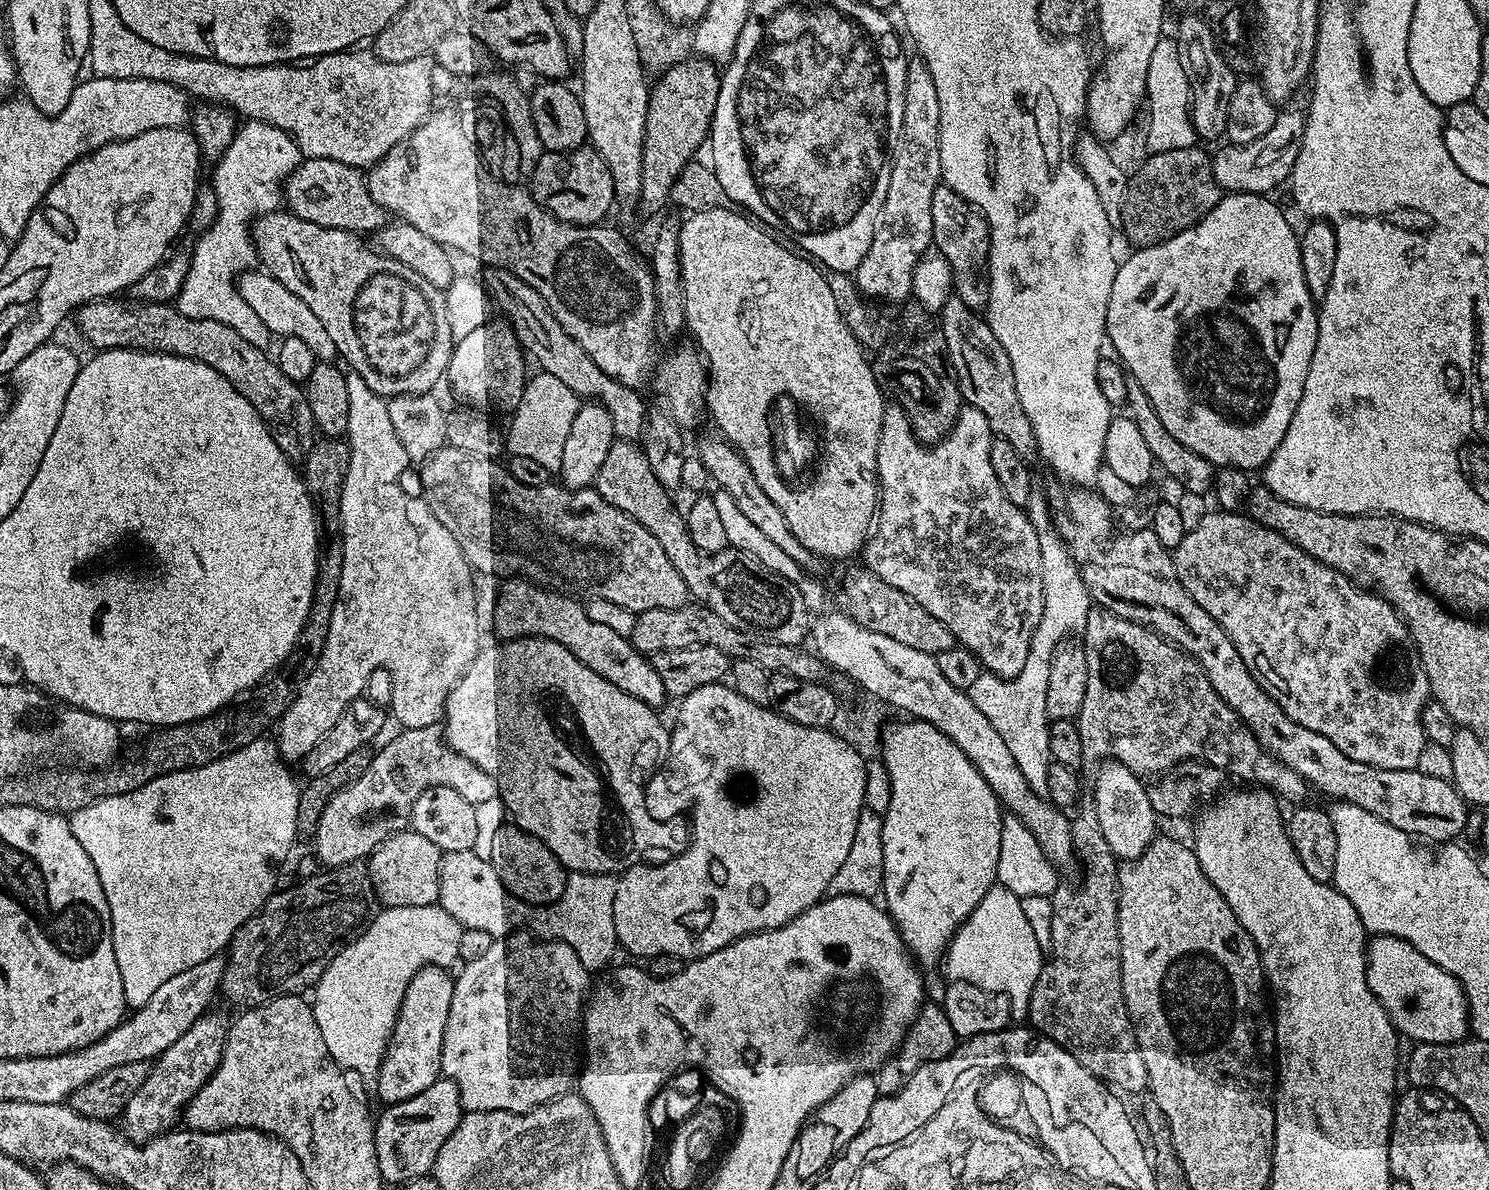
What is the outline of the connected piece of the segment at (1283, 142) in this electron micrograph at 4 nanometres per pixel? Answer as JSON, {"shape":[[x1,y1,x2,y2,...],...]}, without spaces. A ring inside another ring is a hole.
{"shape":[[1288,108,1284,114,1284,121,1276,124,1272,132,1268,133,1267,139,1260,140,1259,143,1253,142,1250,148,1246,149,1231,149,1231,151,1223,152,1219,156,1215,164,1210,166,1210,173,1216,184,1225,193,1231,194,1234,192,1255,192,1257,194,1268,194,1270,190,1278,188,1284,182,1280,176,1288,168,1288,159,1291,155,1295,155,1296,141,1302,134,1303,123,1301,121,1294,122,1296,117,1301,117,1301,109]]}

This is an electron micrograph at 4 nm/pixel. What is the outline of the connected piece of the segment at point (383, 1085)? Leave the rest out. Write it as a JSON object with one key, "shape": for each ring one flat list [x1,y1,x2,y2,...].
{"shape":[[427,964,425,968,417,970,414,978,410,978,406,986,406,992,400,1003,400,1013,396,1016,396,1024,392,1028,391,1036,388,1037,388,1046,384,1049,384,1059,380,1062,380,1071,374,1077,376,1092,384,1099,385,1105,397,1104,414,1098,414,1094,422,1094,422,1090,426,1090,426,1086,433,1084,441,1075,440,1051,454,987,453,977,450,978,448,975,450,975,449,969]]}

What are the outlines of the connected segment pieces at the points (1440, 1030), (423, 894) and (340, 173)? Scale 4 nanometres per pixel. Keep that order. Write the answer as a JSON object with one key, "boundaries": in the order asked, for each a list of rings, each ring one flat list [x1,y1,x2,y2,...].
{"boundaries":[[[1373,935,1366,944,1364,977,1368,989,1383,1008,1384,1015,1401,1037,1409,1036,1416,1044,1456,1044,1470,1032,1468,1003,1460,981,1430,962,1414,946,1396,936]],[[401,830,386,838,366,860,368,881,372,883,375,899,386,908,437,903,440,899,441,855,434,842,411,830]],[[308,158,301,162,284,181,282,200,286,208,288,204,291,215,338,232,373,234,386,224,386,213,370,198,361,169,326,158]]]}

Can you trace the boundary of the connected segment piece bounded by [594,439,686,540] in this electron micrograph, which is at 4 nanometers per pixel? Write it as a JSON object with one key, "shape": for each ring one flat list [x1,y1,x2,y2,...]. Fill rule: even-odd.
{"shape":[[617,439,610,446,606,454,606,460,596,475,595,489,610,506,625,512,627,516,632,516,643,526,653,537,669,536,676,540,683,537,686,532,685,525,676,517,676,512,672,509,672,500,663,484,658,482,658,478,652,473,652,468,648,464,648,459,643,451,631,452,629,441]]}

